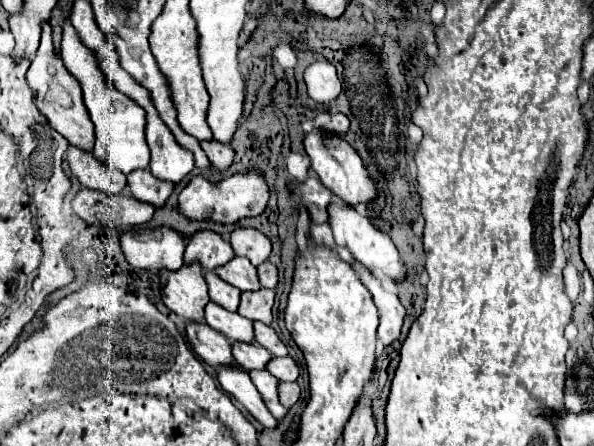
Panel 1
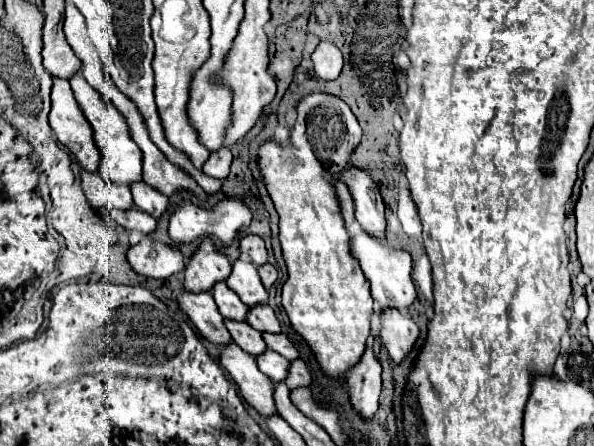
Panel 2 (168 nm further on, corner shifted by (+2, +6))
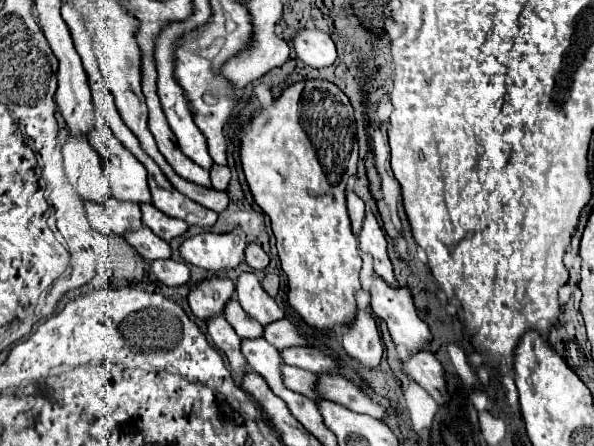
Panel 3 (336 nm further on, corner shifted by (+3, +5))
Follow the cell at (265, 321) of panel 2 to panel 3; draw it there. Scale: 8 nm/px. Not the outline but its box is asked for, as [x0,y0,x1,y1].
[263,319,307,351]

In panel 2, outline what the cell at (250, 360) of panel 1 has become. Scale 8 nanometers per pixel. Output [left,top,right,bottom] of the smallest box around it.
[256,350,290,382]

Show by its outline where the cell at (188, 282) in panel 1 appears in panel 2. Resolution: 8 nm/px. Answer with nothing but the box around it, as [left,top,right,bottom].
[180,292,232,346]

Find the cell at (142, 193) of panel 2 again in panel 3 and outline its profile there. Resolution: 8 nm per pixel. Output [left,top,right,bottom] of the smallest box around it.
[141,203,187,241]

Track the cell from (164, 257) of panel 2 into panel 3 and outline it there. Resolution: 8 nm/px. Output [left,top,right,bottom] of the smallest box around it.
[149,259,189,287]

